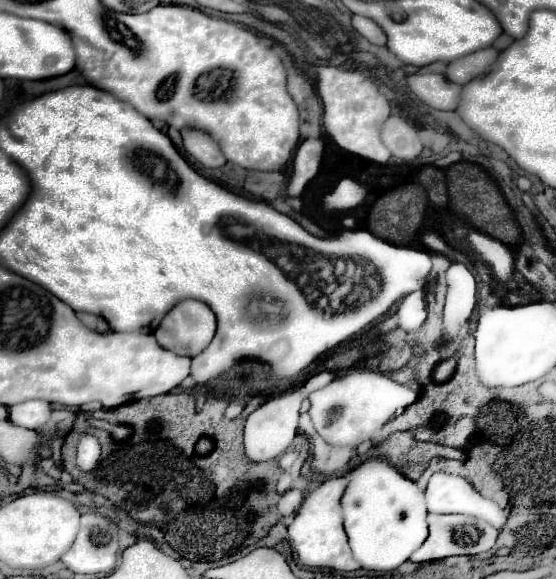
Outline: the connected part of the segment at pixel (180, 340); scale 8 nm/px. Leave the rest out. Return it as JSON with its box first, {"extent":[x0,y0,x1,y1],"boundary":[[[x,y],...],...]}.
{"extent":[155,299,215,357],"boundary":[[[183,299],[163,317],[155,339],[169,351],[195,357],[211,343],[215,327],[215,313],[203,301]]]}

